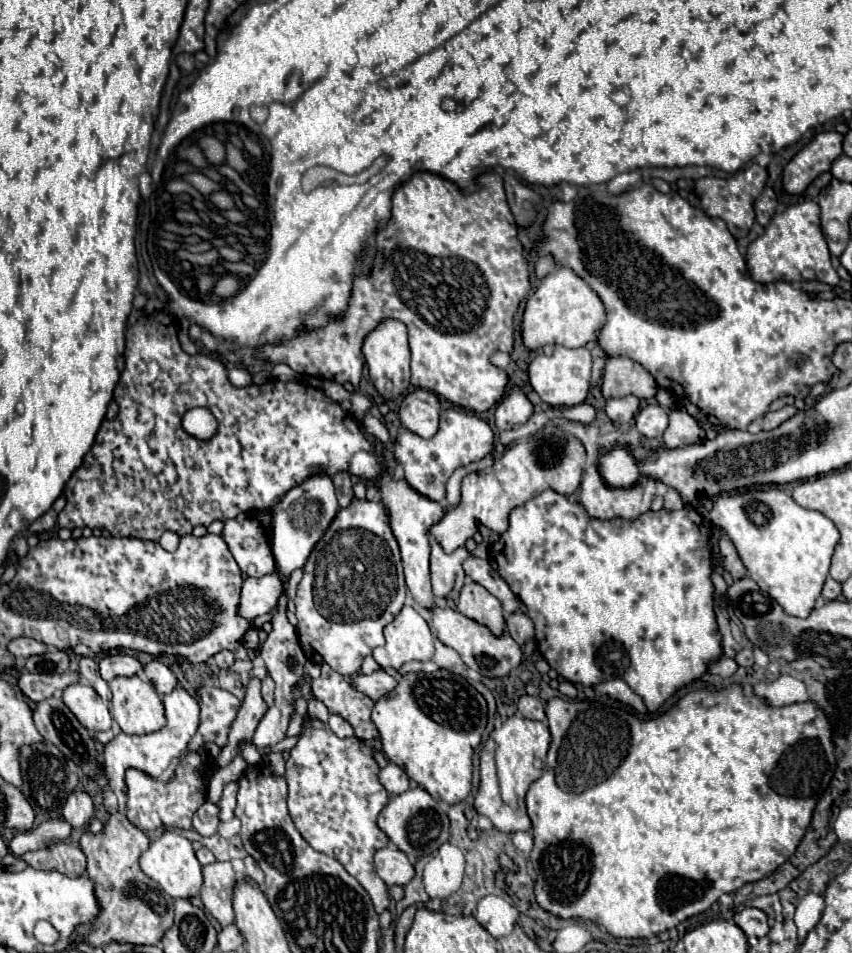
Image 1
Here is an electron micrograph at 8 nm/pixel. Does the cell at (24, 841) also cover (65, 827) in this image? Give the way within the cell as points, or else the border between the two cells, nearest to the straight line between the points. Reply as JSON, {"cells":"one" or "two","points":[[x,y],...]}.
{"cells":"one","points":[[44,832]]}

